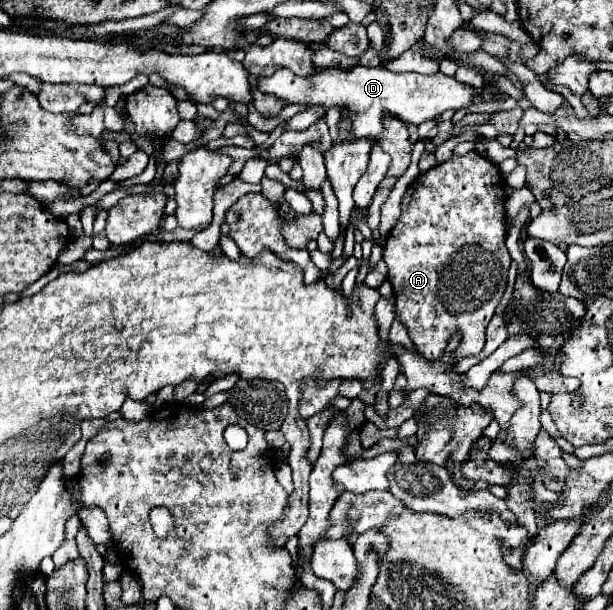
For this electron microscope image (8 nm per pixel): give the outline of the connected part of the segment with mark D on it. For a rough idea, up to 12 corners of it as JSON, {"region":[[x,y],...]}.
{"region":[[278,69],[256,89],[286,105],[338,107],[354,137],[408,127],[498,95],[444,73]]}

